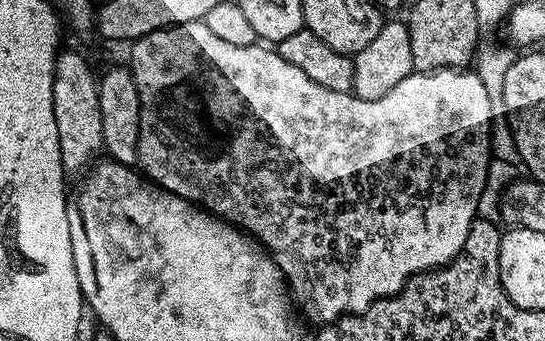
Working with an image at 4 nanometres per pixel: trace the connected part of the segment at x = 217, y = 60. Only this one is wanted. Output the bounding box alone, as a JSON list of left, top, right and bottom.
[131,19,495,325]

